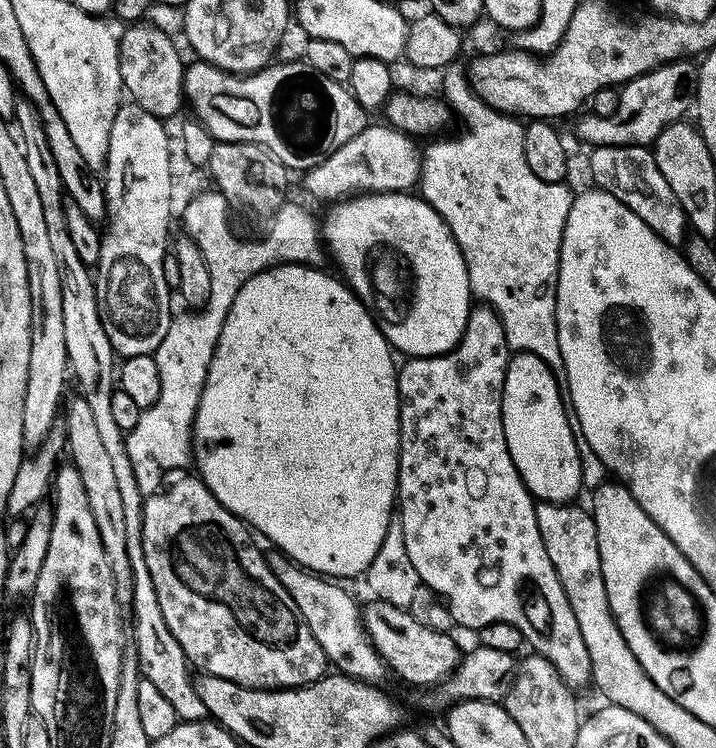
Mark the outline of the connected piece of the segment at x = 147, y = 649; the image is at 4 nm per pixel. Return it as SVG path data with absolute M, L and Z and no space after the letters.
M23 98L17 99L15 119L20 120L22 131L25 134L24 157L26 158L26 166L30 166L30 174L34 177L34 183L38 190L40 201L42 201L42 210L46 217L46 231L50 237L50 246L54 249L54 259L58 262L58 270L60 271L60 281L62 282L62 327L66 334L66 354L68 355L68 367L71 375L74 377L74 384L78 387L78 395L88 403L92 417L98 425L98 431L102 437L105 449L110 462L114 469L116 481L118 481L118 491L122 497L122 511L126 517L126 550L130 558L130 566L132 567L132 602L130 611L132 611L132 632L130 628L130 636L134 641L136 650L136 659L140 661L140 675L143 679L150 681L160 693L163 694L170 702L170 706L174 706L174 714L177 721L180 722L200 722L208 716L206 706L202 706L202 698L198 698L198 690L194 683L193 673L190 671L190 665L186 654L182 650L182 646L178 646L178 638L174 638L174 634L170 634L170 626L166 626L166 618L162 618L162 609L158 607L158 594L154 594L154 582L150 582L150 570L146 570L146 558L142 552L142 510L144 509L144 497L138 490L138 478L134 478L134 466L130 466L130 454L126 450L126 433L118 428L113 419L113 409L111 405L111 396L114 391L114 385L118 380L118 360L112 351L112 343L110 338L106 338L106 330L102 326L102 318L98 310L98 298L96 297L96 282L90 268L83 264L78 256L78 251L73 245L73 239L70 238L69 231L66 228L66 217L63 213L63 204L66 199L66 193L62 186L62 178L58 174L58 162L54 162L54 154L50 154L50 142L46 142L46 130L40 121L38 110L29 100Z

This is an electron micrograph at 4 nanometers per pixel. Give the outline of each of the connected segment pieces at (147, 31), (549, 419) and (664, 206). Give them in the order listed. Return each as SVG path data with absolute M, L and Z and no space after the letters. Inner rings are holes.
M145 22L129 25L120 39L119 72L123 89L147 113L168 120L183 107L185 61L173 40L160 28Z
M517 351L508 361L502 394L502 426L506 434L506 446L510 450L510 458L514 458L514 466L522 482L537 501L549 500L552 506L564 506L569 503L567 500L572 500L579 494L580 483L584 480L584 468L580 465L581 445L574 433L563 393L559 389L558 382L554 382L554 374L550 366L546 366L546 362L542 362L542 358L538 358L532 352Z
M601 144L593 147L588 156L588 172L592 175L591 183L603 192L614 194L618 202L622 202L654 234L662 237L666 243L673 246L683 245L690 232L690 225L678 198L674 198L674 190L670 190L666 178L662 178L662 170L658 170L658 162L654 158L651 147L643 144L630 146L606 146Z

